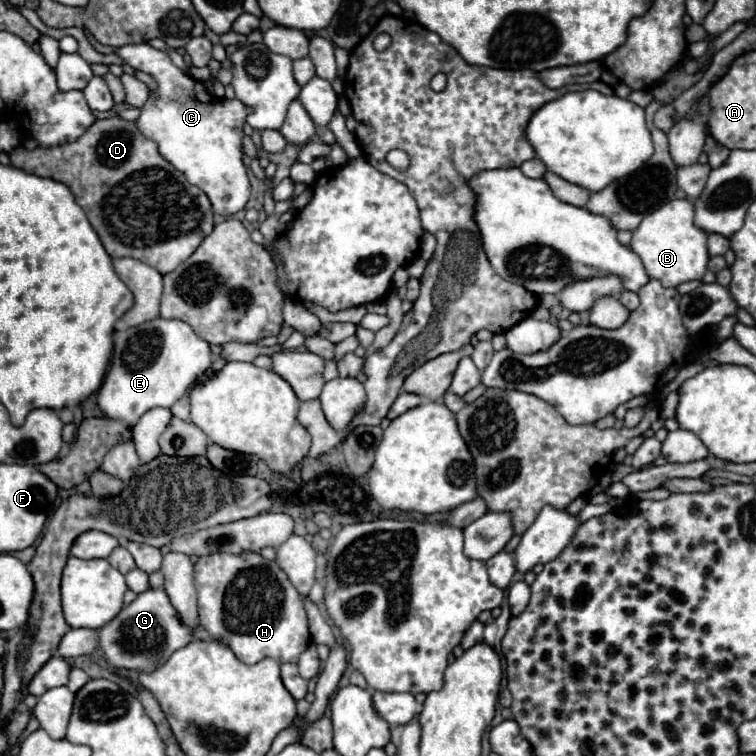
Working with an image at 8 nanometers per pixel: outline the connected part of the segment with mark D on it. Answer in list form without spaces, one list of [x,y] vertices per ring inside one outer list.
[[[118,117],[98,119],[80,137],[80,143],[74,141],[58,147],[36,147],[34,151],[16,147],[10,153],[10,161],[14,167],[26,173],[36,173],[38,177],[48,177],[64,183],[74,193],[76,203],[86,211],[88,221],[92,223],[110,257],[138,259],[156,267],[162,275],[174,271],[196,251],[200,241],[206,237],[202,225],[210,225],[210,231],[214,227],[212,205],[206,193],[190,185],[180,171],[176,171],[168,161],[164,161],[164,157],[160,157],[156,149],[156,143],[148,141],[136,129],[134,121],[124,121]]]

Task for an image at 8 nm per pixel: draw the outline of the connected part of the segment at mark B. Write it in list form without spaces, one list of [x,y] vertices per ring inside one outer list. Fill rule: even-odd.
[[[672,199],[660,209],[652,211],[632,231],[630,249],[642,259],[650,279],[658,279],[664,287],[678,287],[680,283],[702,279],[708,265],[708,235],[694,225],[694,209],[688,199]]]

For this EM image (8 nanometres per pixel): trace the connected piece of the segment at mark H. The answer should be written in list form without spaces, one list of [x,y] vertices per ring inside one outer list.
[[[212,553],[208,557],[200,557],[196,567],[196,589],[198,589],[198,615],[200,625],[220,643],[228,645],[232,653],[244,663],[258,663],[264,657],[272,657],[278,663],[296,663],[300,653],[310,643],[308,619],[302,605],[302,595],[292,589],[286,573],[276,565],[276,561],[268,561],[258,553]]]

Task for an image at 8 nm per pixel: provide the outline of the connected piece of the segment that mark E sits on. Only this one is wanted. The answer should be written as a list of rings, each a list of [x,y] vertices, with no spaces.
[[[152,319],[146,321],[142,325],[124,329],[124,331],[114,331],[112,333],[112,341],[114,341],[114,353],[112,353],[112,361],[110,361],[110,369],[104,377],[102,387],[98,389],[98,407],[106,413],[106,417],[110,419],[118,419],[124,421],[128,427],[134,427],[138,423],[138,419],[154,407],[172,407],[184,393],[186,389],[210,367],[212,363],[212,353],[210,353],[210,345],[206,341],[202,341],[200,337],[196,337],[194,329],[184,323],[184,321],[168,321],[168,319]]]

